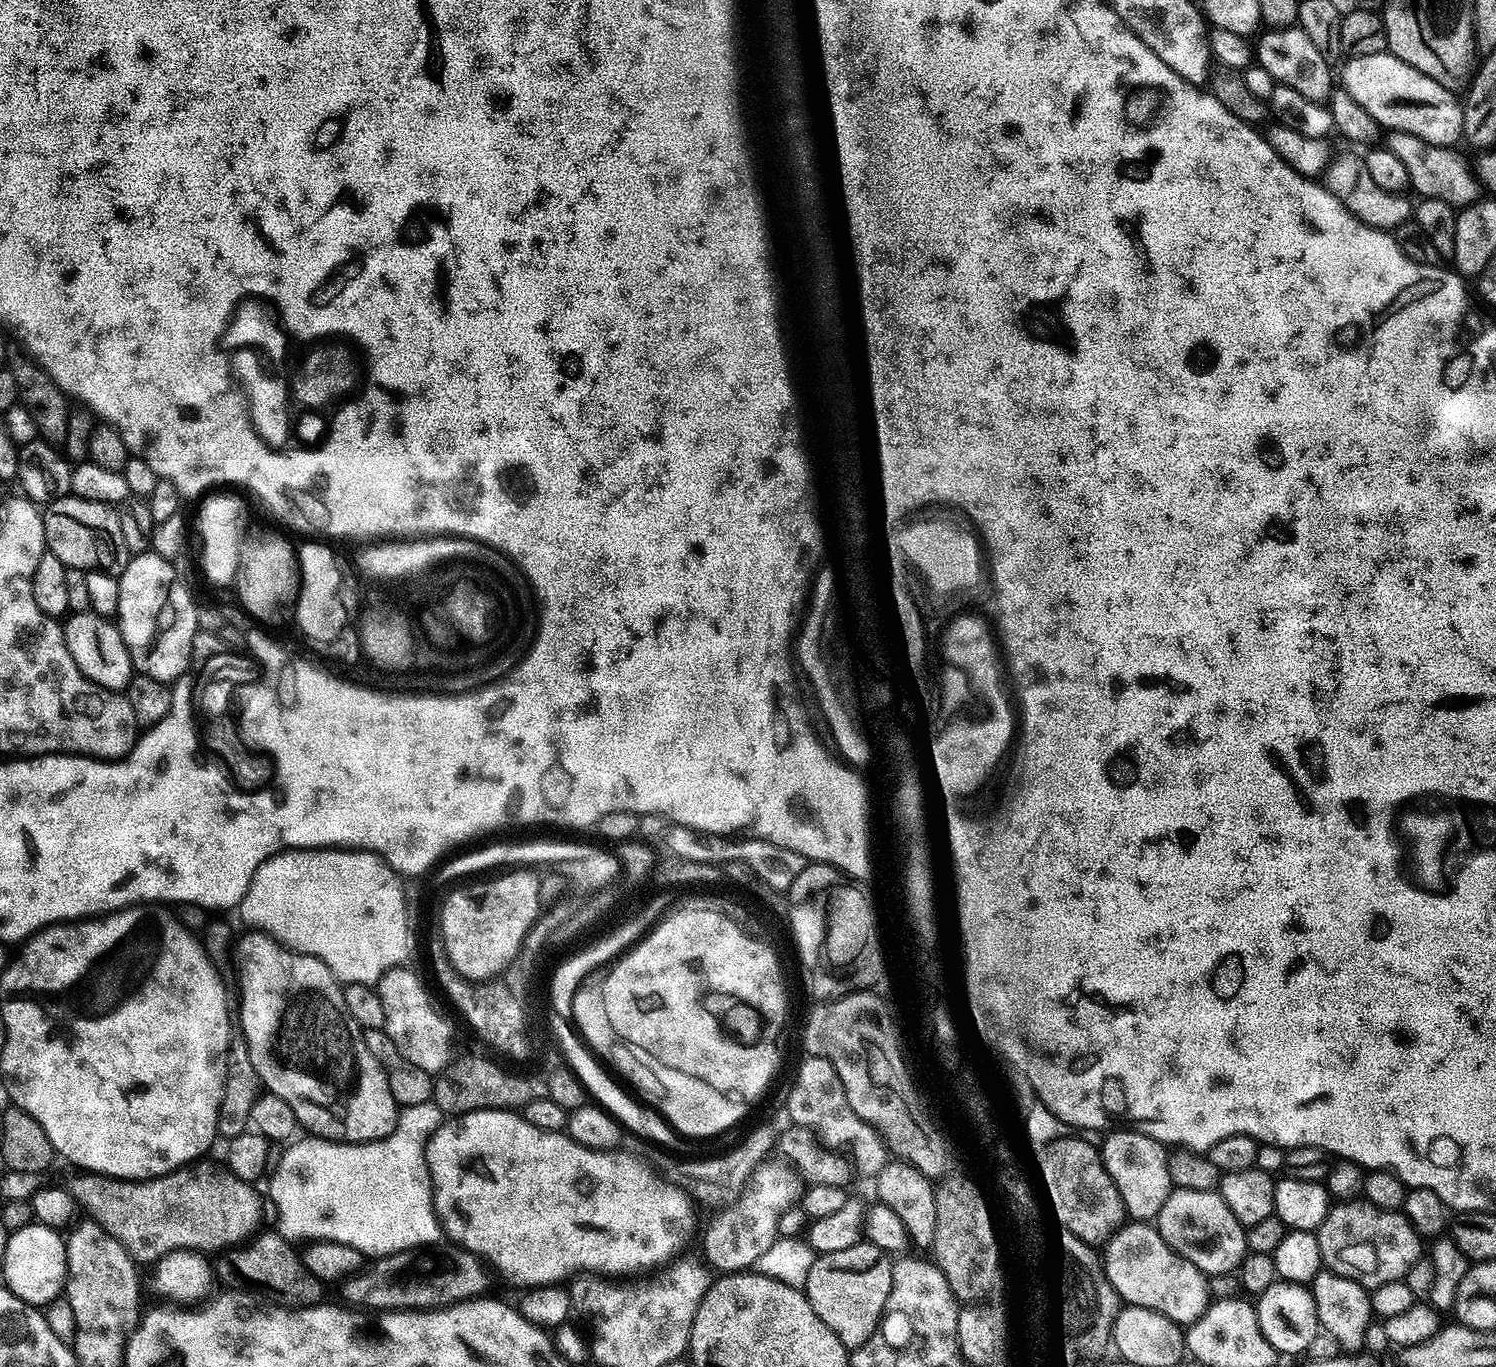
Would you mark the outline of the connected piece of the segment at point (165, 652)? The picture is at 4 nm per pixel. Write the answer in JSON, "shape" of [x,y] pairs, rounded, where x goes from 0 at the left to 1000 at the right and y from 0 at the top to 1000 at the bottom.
{"shape":[[[101,402],[89,406],[79,423],[79,446],[76,451],[84,470],[89,489],[94,495],[100,495],[112,501],[123,491],[126,491],[128,470],[132,461],[132,442],[128,440],[128,435],[118,422],[118,414],[116,410]]]}

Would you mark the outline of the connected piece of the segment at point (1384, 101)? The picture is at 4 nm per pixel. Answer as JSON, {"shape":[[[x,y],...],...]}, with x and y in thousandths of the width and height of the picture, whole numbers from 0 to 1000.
{"shape":[[[928,37],[905,41],[899,43],[898,47],[898,67],[902,68],[905,75],[922,90],[923,94],[945,98],[945,101],[951,101],[951,104],[965,108],[977,105],[979,78],[971,65],[959,60],[959,57],[953,57],[951,51],[945,51],[945,48]]]}

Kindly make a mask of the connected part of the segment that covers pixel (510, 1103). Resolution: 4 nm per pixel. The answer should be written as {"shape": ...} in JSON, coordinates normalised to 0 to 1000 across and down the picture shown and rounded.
{"shape":[[[310,772],[308,775],[303,775],[291,788],[289,794],[289,805],[297,815],[304,818],[311,813],[319,813],[323,811],[336,811],[338,812],[350,812],[352,806],[357,806],[360,803],[366,801],[366,794],[363,789],[352,790],[350,787],[342,787],[336,784],[329,775],[323,775],[321,772]]]}

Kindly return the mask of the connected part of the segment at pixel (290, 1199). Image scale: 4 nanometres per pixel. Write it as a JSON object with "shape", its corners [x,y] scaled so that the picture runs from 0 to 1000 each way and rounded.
{"shape":[[[208,830],[195,835],[189,841],[188,849],[185,854],[178,861],[179,875],[182,877],[182,881],[184,883],[184,895],[188,904],[196,906],[195,904],[201,904],[203,909],[211,909],[212,907],[220,907],[234,911],[241,916],[243,920],[253,920],[255,919],[263,919],[265,916],[274,916],[276,913],[283,913],[292,909],[291,906],[295,906],[295,899],[293,892],[291,892],[289,886],[289,863],[286,861],[285,854],[270,854],[270,843],[265,843],[265,837],[259,831],[255,835],[249,835],[247,837],[228,837],[224,834],[215,834],[213,831]]]}

